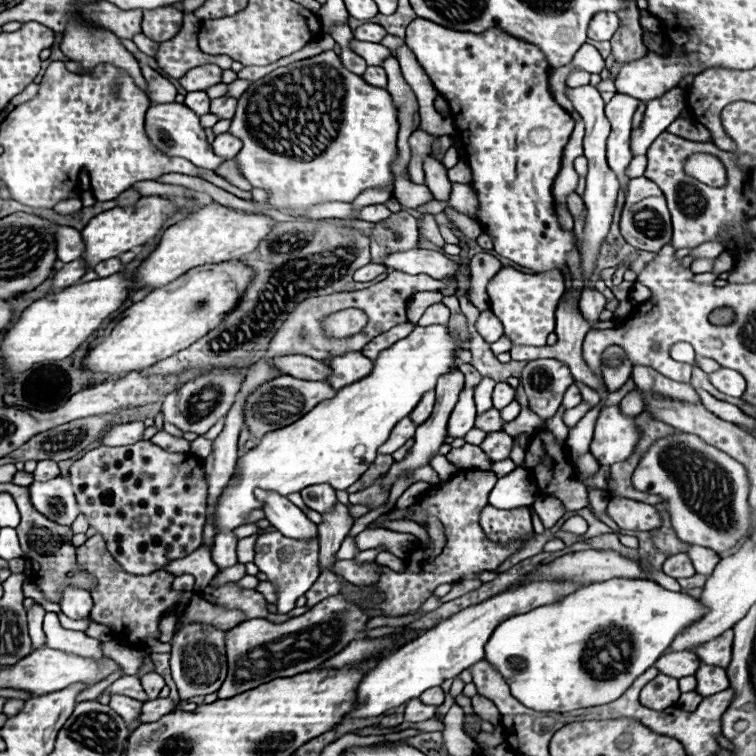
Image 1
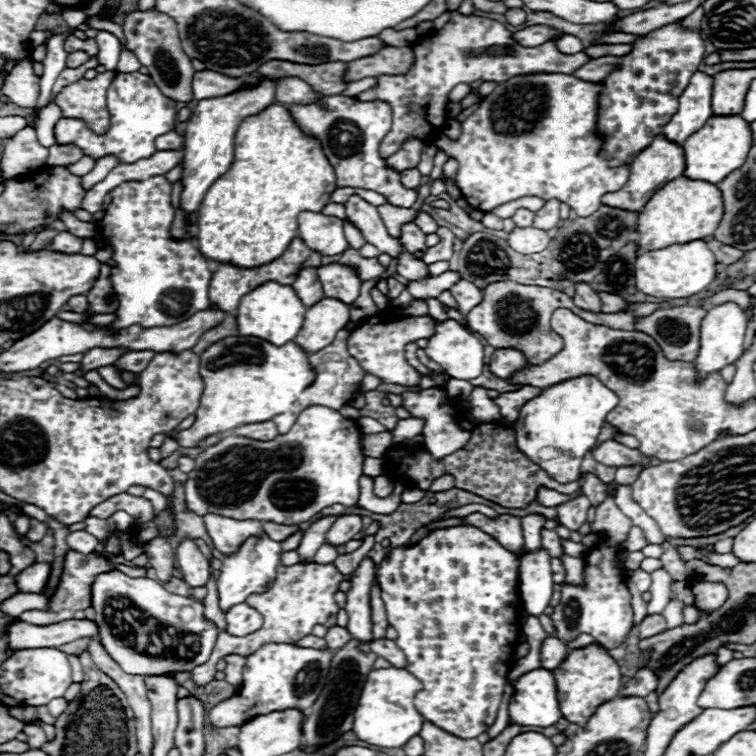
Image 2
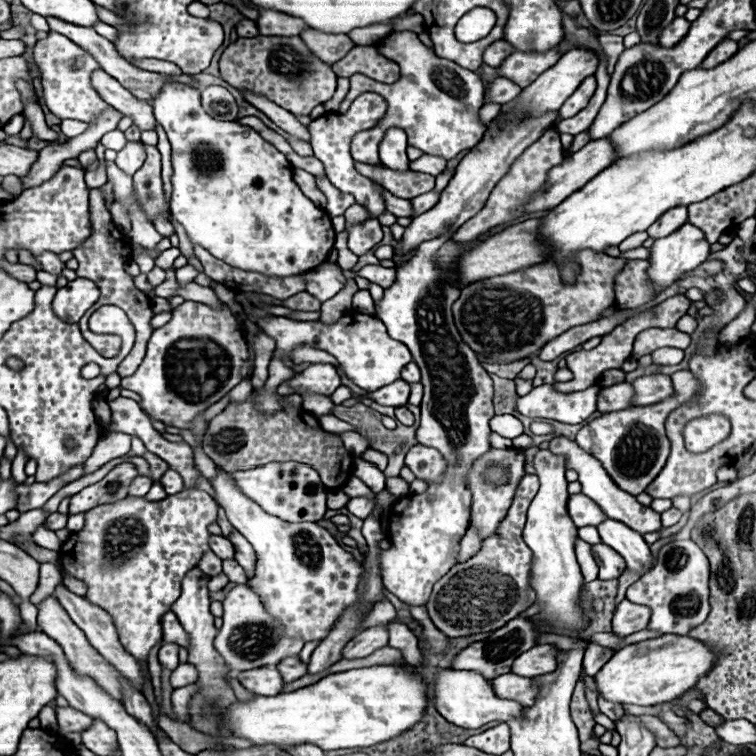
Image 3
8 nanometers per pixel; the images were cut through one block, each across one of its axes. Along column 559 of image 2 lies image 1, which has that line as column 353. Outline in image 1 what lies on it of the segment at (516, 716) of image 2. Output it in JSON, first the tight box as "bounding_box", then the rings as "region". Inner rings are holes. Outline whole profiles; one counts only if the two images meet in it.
{"bounding_box":[342,582,580,720],"region":[[[530,582],[518,588],[510,588],[508,592],[496,594],[476,606],[468,606],[450,618],[442,620],[434,628],[420,634],[416,640],[404,644],[400,650],[392,652],[390,656],[384,656],[376,662],[368,672],[364,672],[362,680],[356,688],[356,706],[342,718],[342,720],[358,720],[358,718],[372,718],[388,708],[406,704],[412,698],[418,698],[424,690],[432,686],[440,686],[448,678],[456,678],[462,670],[474,666],[476,662],[484,660],[484,646],[490,640],[496,626],[500,626],[504,620],[524,614],[532,608],[552,604],[568,594],[572,590],[578,590],[580,586],[572,582]]]}

